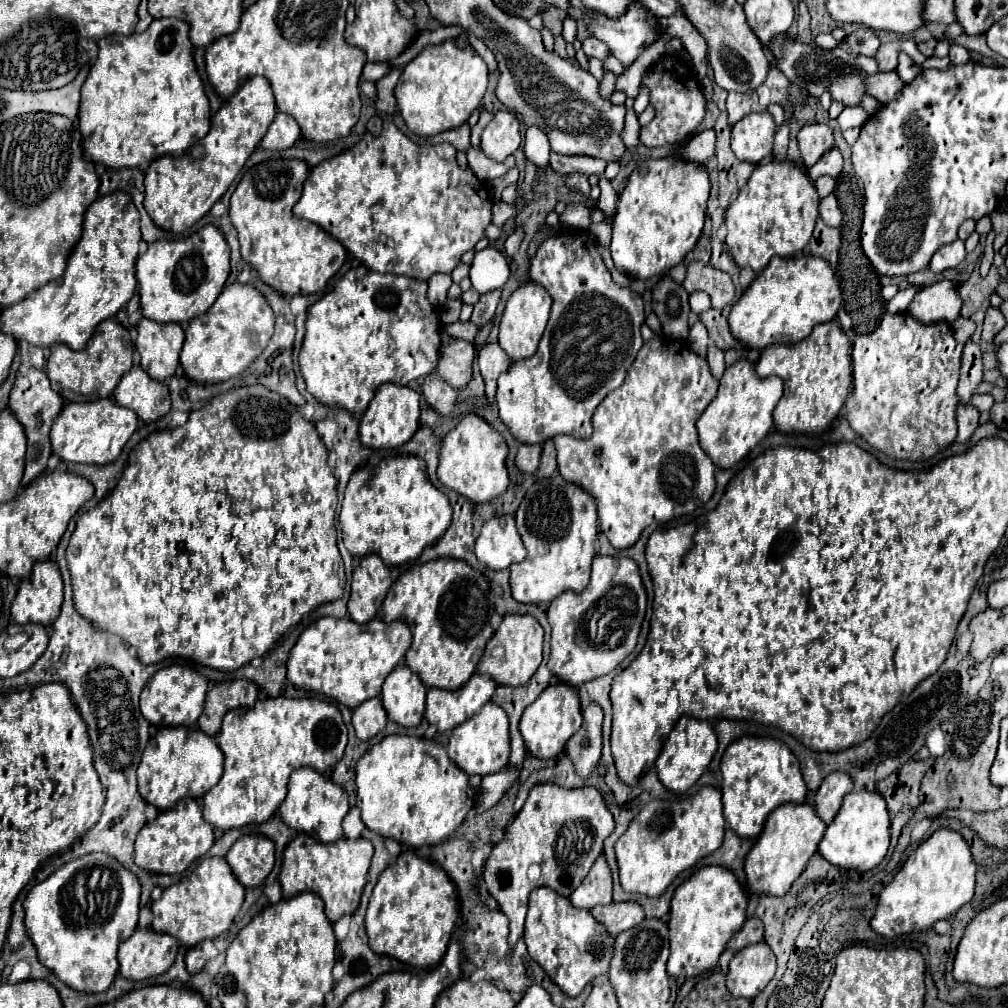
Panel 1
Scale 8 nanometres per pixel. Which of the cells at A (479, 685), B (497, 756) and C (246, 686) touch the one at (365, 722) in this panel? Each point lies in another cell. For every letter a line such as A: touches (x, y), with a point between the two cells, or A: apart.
A: apart
B: apart
C: apart

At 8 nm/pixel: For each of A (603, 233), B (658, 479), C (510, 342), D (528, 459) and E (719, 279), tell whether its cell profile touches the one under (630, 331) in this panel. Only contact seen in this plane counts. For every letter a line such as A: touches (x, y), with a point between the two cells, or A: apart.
A: touches (593, 237)
B: touches (601, 402)
C: touches (546, 323)
D: touches (532, 443)
E: apart

